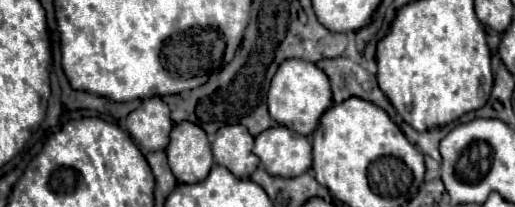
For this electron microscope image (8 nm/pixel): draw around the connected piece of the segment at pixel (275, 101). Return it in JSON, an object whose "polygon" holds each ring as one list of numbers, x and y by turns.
{"polygon":[[286,59,278,67,268,91,268,111,278,125,288,127,300,135,310,135,320,115,330,105,332,105,332,91,328,77,314,63,308,63,304,59]]}

